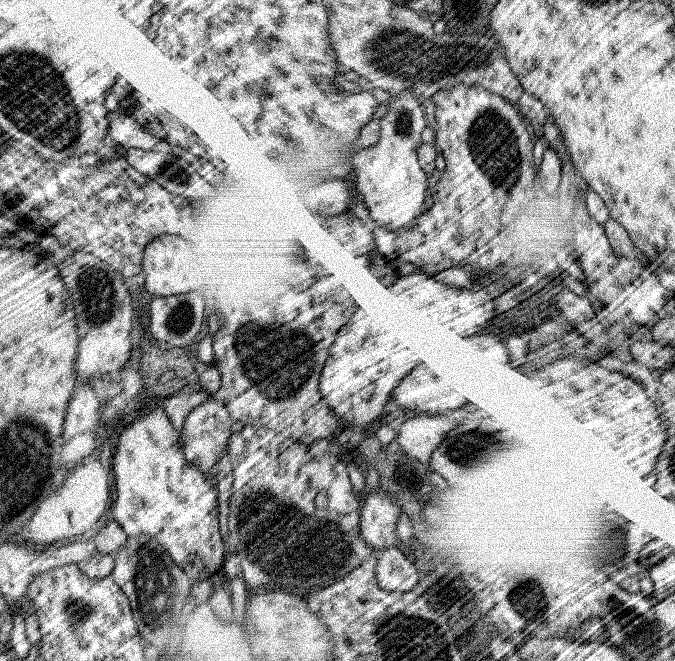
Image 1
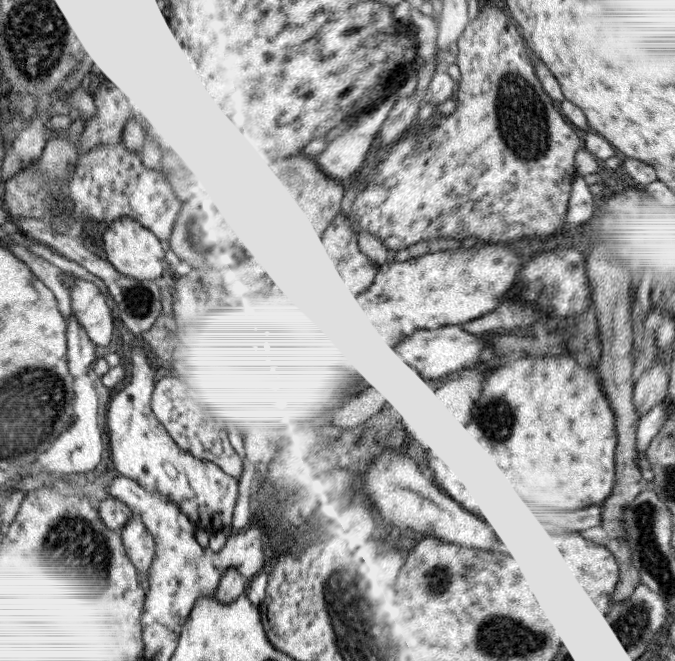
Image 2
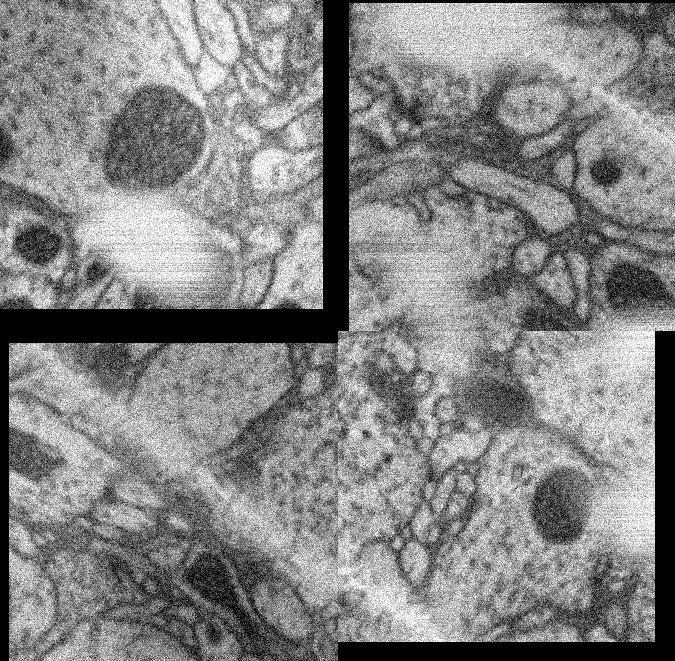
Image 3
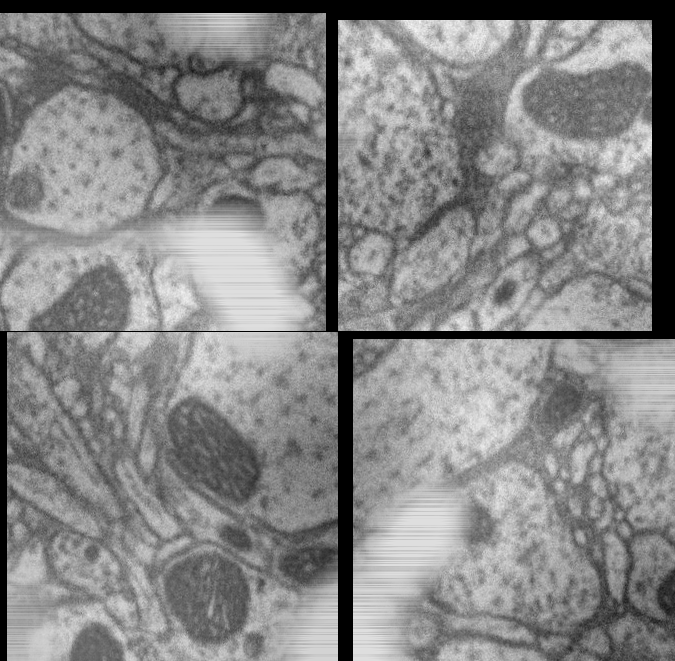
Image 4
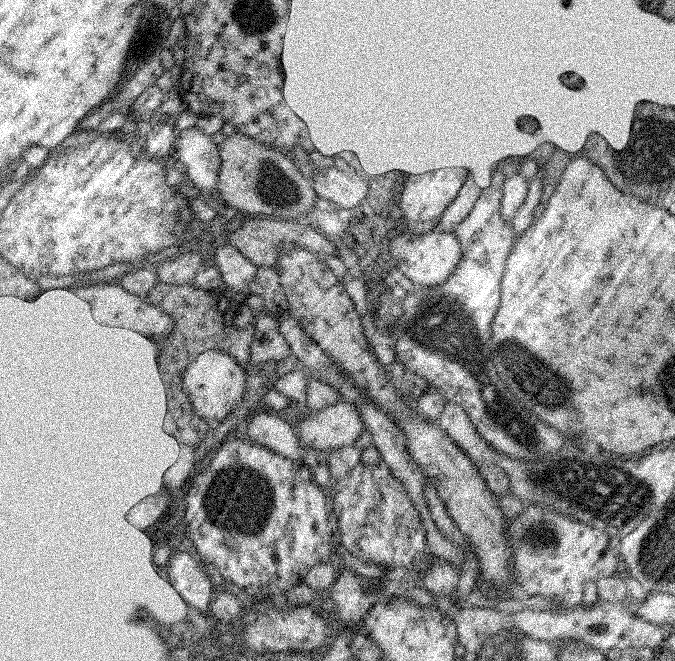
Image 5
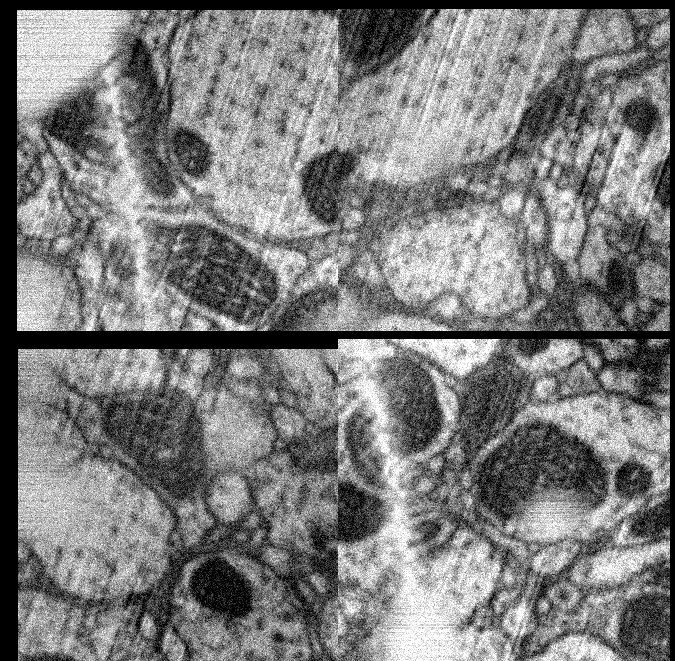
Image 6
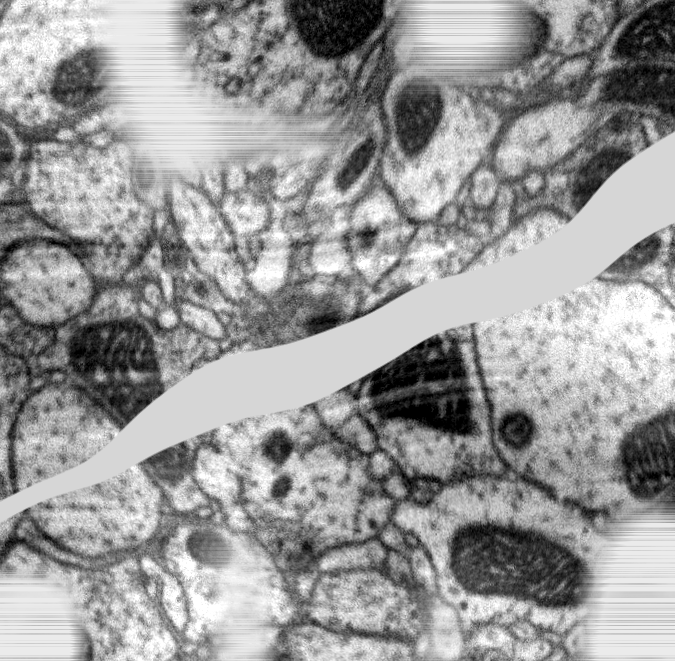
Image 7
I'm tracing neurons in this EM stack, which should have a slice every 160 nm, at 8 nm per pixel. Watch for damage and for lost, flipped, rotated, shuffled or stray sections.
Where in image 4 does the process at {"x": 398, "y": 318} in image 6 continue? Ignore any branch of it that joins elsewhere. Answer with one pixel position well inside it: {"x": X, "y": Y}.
{"x": 155, "y": 28}

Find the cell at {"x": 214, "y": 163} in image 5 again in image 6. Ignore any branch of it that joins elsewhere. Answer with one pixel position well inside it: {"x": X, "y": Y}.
{"x": 567, "y": 229}

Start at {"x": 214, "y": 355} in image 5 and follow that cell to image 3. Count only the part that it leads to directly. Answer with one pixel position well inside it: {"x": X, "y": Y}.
{"x": 525, "y": 110}

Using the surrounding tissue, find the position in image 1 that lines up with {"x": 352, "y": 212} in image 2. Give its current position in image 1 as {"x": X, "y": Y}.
{"x": 377, "y": 236}

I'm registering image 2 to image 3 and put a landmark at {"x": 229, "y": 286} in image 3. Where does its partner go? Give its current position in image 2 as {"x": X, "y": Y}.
{"x": 121, "y": 550}

